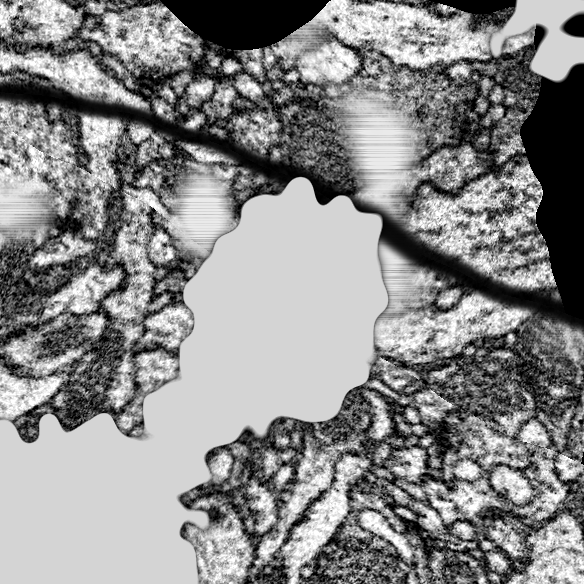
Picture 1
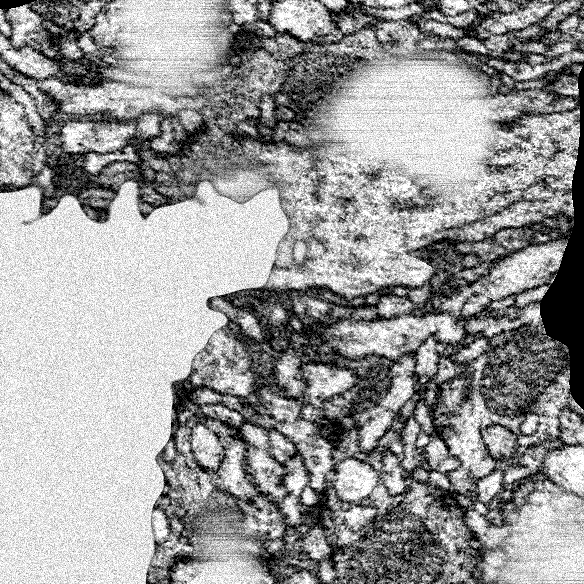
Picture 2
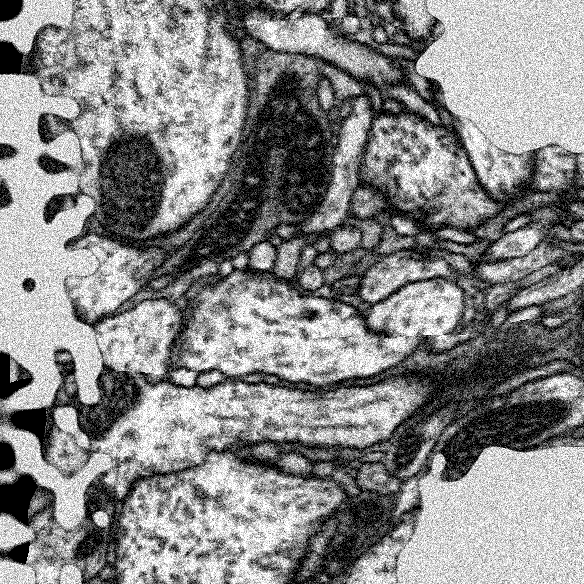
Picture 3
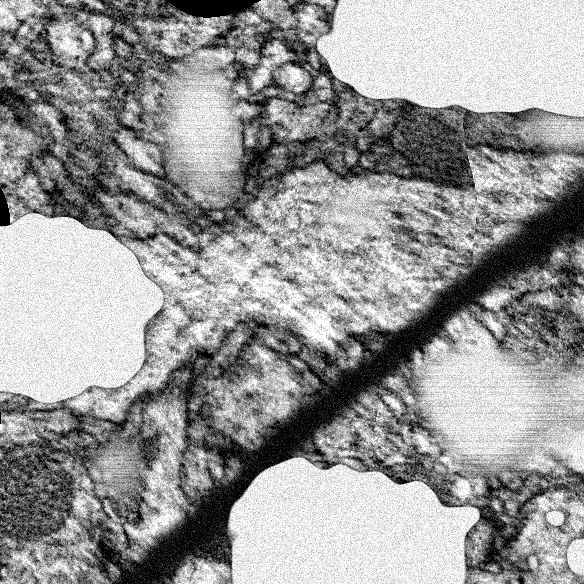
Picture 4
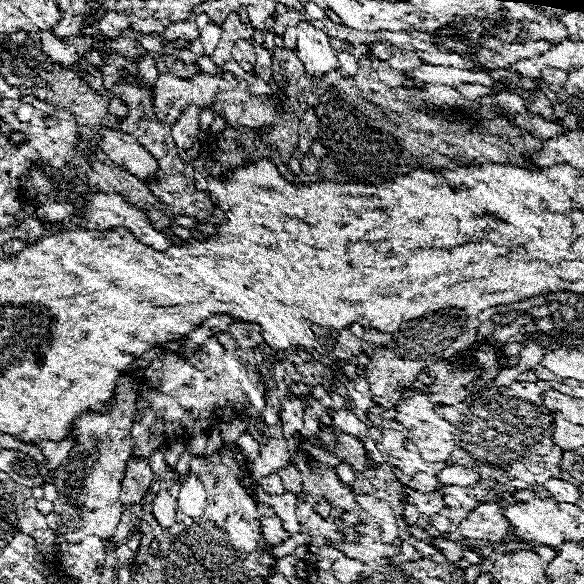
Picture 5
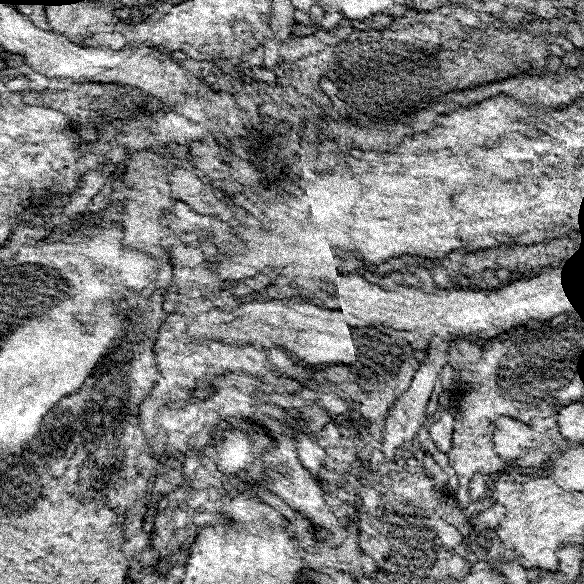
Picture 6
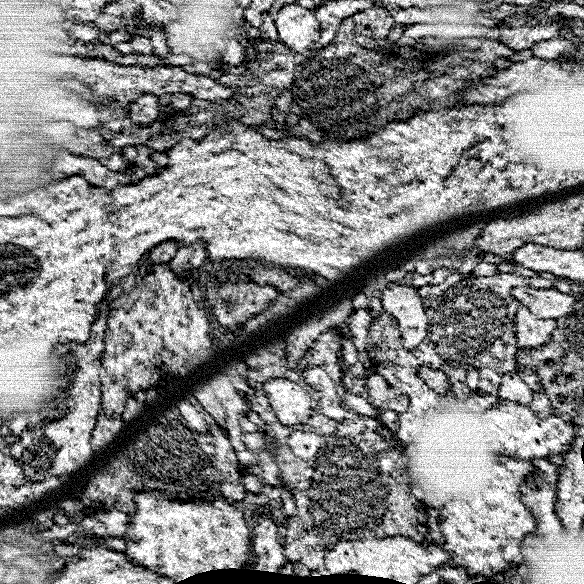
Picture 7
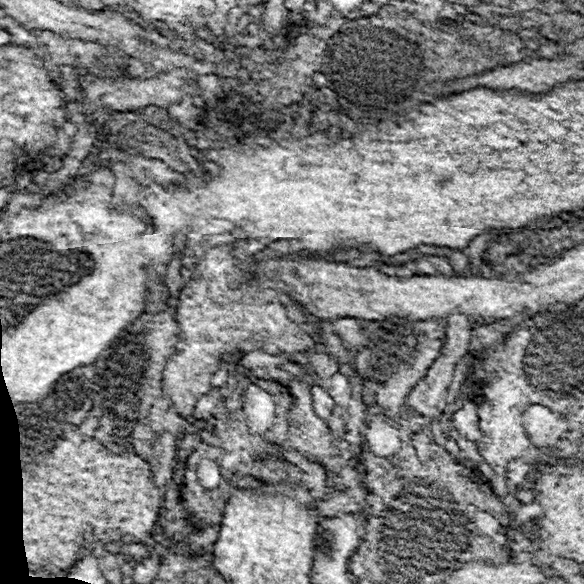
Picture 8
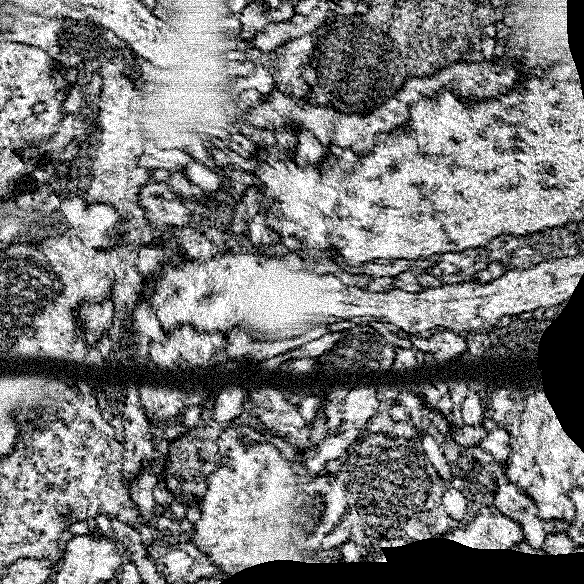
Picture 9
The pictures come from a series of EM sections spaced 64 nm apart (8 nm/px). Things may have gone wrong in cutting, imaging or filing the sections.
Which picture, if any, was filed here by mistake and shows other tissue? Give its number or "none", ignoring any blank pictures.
3

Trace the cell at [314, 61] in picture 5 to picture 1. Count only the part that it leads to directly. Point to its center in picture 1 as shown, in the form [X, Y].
[331, 63]

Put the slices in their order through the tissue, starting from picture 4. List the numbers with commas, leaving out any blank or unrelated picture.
4, 5, 7, 2, 8, 6, 9, 1

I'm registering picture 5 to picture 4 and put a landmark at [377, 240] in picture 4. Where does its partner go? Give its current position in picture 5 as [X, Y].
[321, 251]

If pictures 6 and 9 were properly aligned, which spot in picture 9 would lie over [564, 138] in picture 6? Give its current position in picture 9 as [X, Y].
[522, 122]

